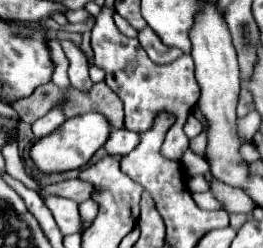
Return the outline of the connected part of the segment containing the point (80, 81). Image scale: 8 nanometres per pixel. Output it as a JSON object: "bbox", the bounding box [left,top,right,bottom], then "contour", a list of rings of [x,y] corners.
{"bbox":[62,39,92,91],"contour":[[[70,39],[62,41],[62,49],[66,53],[66,57],[70,59],[70,67],[68,67],[68,77],[70,77],[70,85],[80,89],[80,91],[88,91],[92,87],[92,81],[88,77],[88,59],[86,55],[80,51],[78,45],[74,45]]]}

